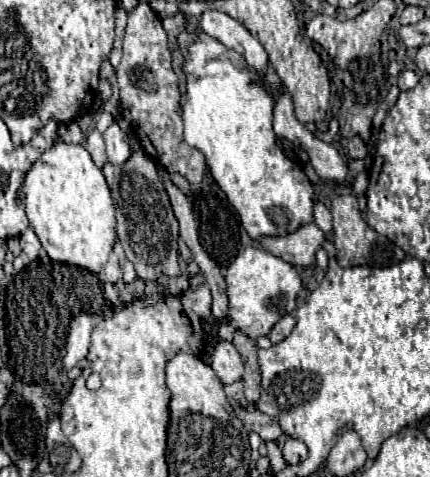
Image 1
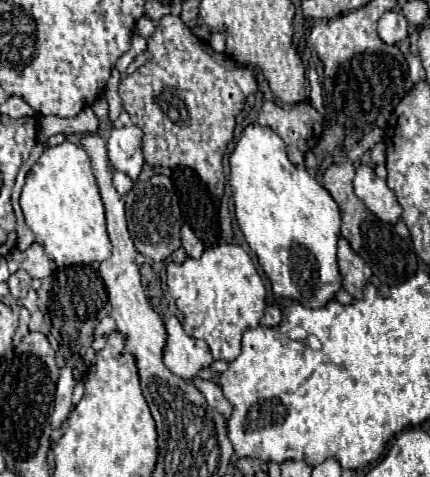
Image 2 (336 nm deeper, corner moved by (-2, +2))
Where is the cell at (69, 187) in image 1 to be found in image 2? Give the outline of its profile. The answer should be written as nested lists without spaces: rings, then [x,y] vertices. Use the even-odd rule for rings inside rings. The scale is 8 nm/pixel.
[[[65,140],[57,146],[45,148],[37,164],[27,174],[21,208],[25,224],[43,246],[45,254],[53,258],[57,269],[73,265],[91,265],[111,256],[111,240],[105,228],[105,210],[97,190],[87,152]]]

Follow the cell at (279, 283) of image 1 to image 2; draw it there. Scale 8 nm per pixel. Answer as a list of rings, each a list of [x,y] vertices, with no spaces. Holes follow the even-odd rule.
[[[223,244],[209,248],[201,258],[187,258],[185,262],[167,264],[167,290],[175,298],[175,306],[183,312],[183,330],[191,338],[201,338],[209,344],[209,350],[215,360],[231,362],[241,354],[241,334],[247,328],[257,328],[265,308],[265,286],[261,276],[255,270],[251,256],[235,244]]]

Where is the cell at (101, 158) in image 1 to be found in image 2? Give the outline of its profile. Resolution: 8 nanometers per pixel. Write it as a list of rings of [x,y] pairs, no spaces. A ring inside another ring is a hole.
[[[113,172],[113,186],[115,186],[115,190],[117,190],[119,196],[125,196],[131,190],[133,182],[131,182],[131,178],[127,178],[127,174]]]

